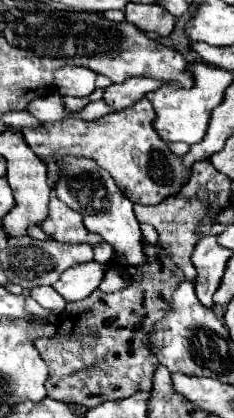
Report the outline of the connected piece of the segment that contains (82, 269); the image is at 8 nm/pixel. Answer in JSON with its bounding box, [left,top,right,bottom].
[52,262,106,302]

